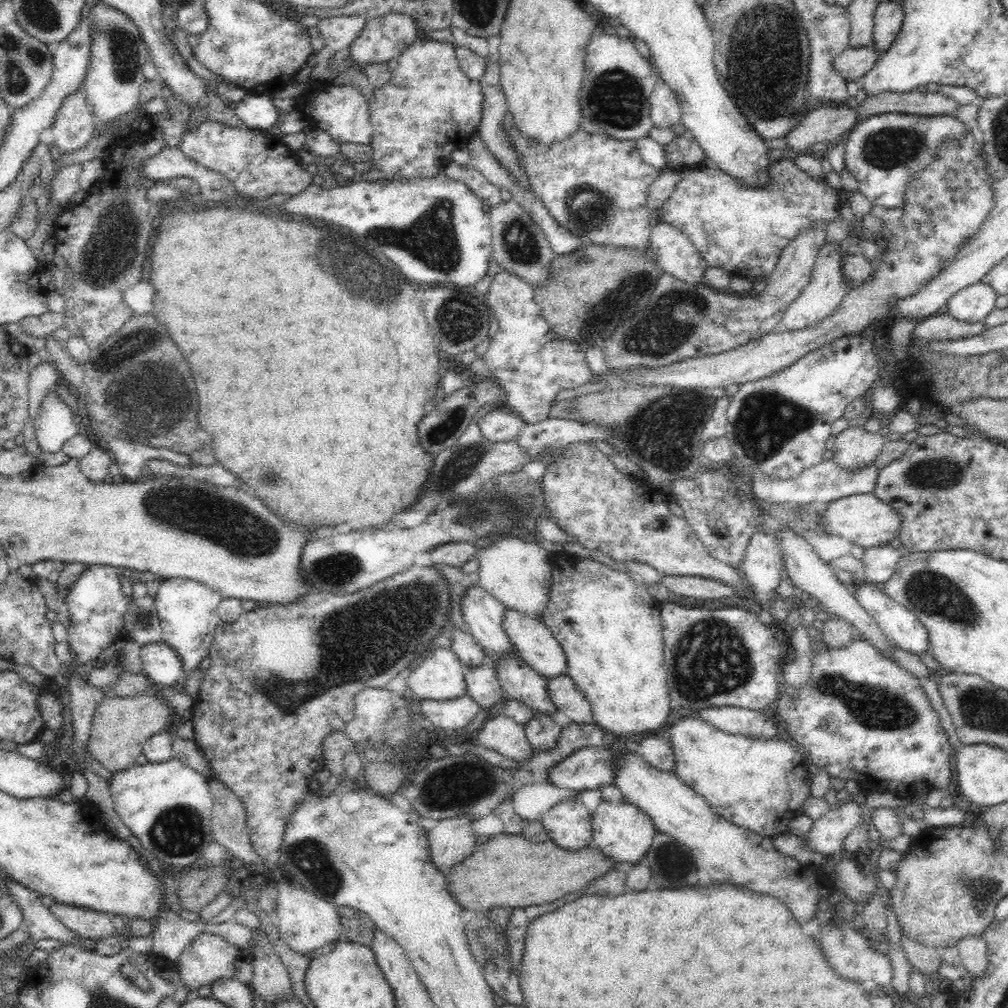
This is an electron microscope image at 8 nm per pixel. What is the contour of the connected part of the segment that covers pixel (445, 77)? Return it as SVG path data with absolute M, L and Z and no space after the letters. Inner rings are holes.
M425 38L417 39L408 46L408 48L404 49L404 52L397 57L394 63L395 65L393 69L391 69L390 84L383 86L383 88L375 89L375 95L368 103L373 126L373 135L370 145L373 148L373 162L376 168L363 175L364 181L392 180L392 178L428 178L428 176L436 176L442 173L442 168L444 168L444 164L450 160L452 152L455 152L458 148L465 148L466 142L470 140L470 136L472 136L474 132L479 132L483 102L482 89L480 89L479 80L470 80L470 78L462 72L462 69L460 69L452 43Z

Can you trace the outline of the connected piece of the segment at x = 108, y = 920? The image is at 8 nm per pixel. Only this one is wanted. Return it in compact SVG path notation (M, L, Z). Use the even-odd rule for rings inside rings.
M54 902L49 910L67 929L81 936L102 939L111 938L115 933L112 918L106 913L58 902Z

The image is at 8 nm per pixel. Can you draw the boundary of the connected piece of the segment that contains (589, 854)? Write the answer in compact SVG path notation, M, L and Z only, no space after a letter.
M496 834L490 840L480 843L475 851L458 865L446 872L448 878L448 893L456 898L456 903L462 909L472 910L479 915L493 907L506 909L527 908L556 902L568 894L580 892L592 884L608 876L612 869L626 869L625 865L608 858L598 848L588 846L578 850L570 850L558 846L552 839L546 838L542 842L532 842L521 834Z

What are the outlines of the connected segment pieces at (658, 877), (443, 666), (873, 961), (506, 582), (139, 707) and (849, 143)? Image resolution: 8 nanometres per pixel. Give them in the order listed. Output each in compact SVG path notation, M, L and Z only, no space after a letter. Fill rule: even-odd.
M657 831L647 855L653 882L656 880L656 886L652 888L684 888L688 884L697 885L704 882L700 870L694 863L692 851L673 836Z
M438 646L407 679L407 686L418 698L448 700L466 692L464 665L450 647Z
M830 922L821 926L819 932L822 934L819 941L822 952L824 952L826 960L832 964L832 968L840 976L856 980L856 982L873 980L876 985L881 986L884 990L889 985L892 985L893 969L888 954L878 954L878 952L871 950L869 946L870 940L863 930L859 931L857 927L850 927L850 925L836 927Z
M504 535L491 546L476 548L479 585L507 608L540 619L552 582L552 556L546 549L525 539Z
M156 693L134 697L115 697L111 695L104 698L96 707L94 716L92 717L91 739L87 746L88 751L95 760L112 773L134 766L136 764L136 757L143 753L147 740L157 732L164 731L164 728L166 728L166 720L168 720L170 709L171 706L165 699L159 697Z
M887 112L858 119L843 138L845 143L845 168L857 180L859 190L873 207L883 207L888 210L902 208L906 204L905 192L911 180L918 171L929 167L938 157L939 150L950 141L958 141L967 135L966 124L954 115L917 115L916 113Z

